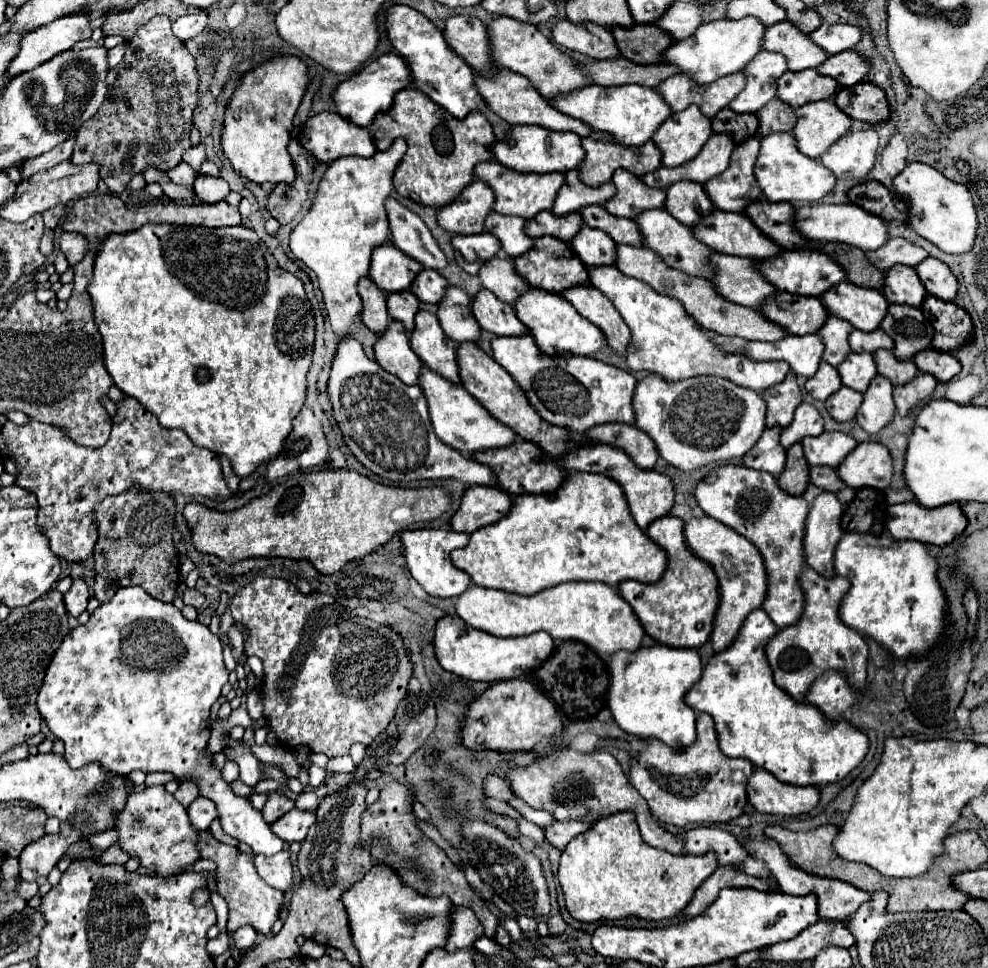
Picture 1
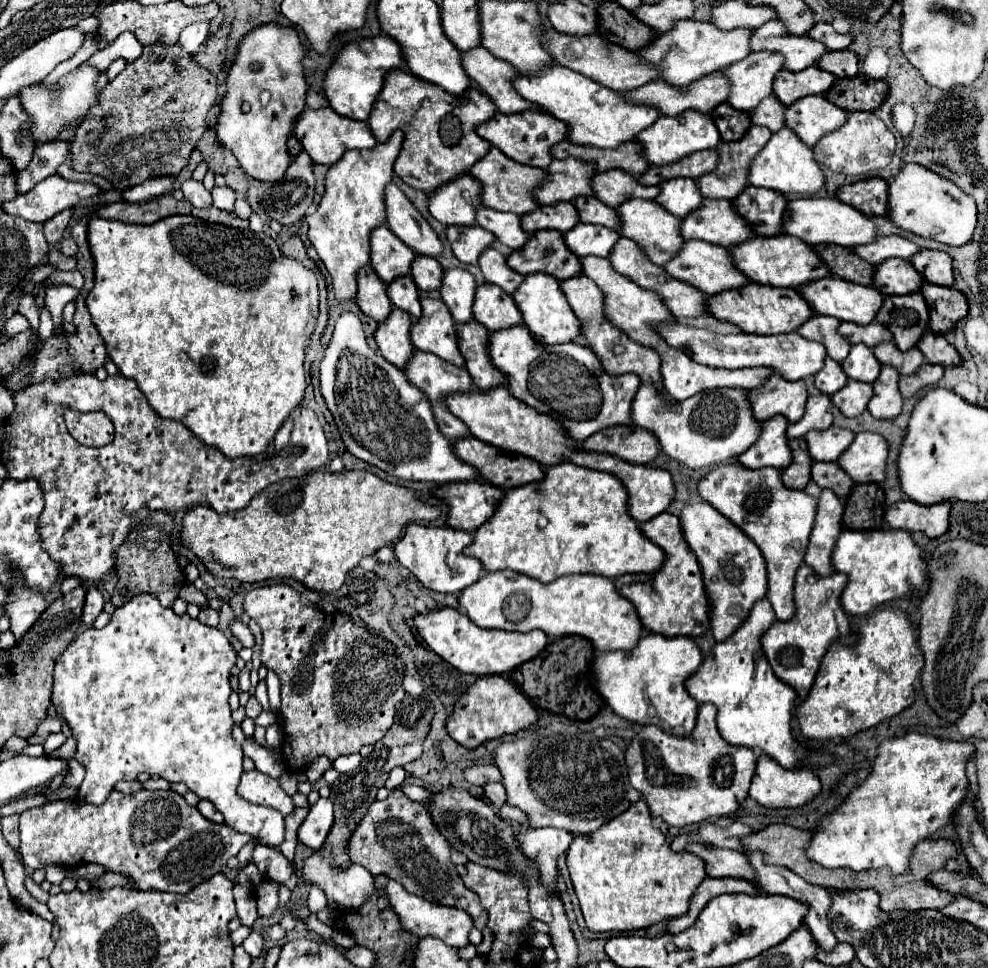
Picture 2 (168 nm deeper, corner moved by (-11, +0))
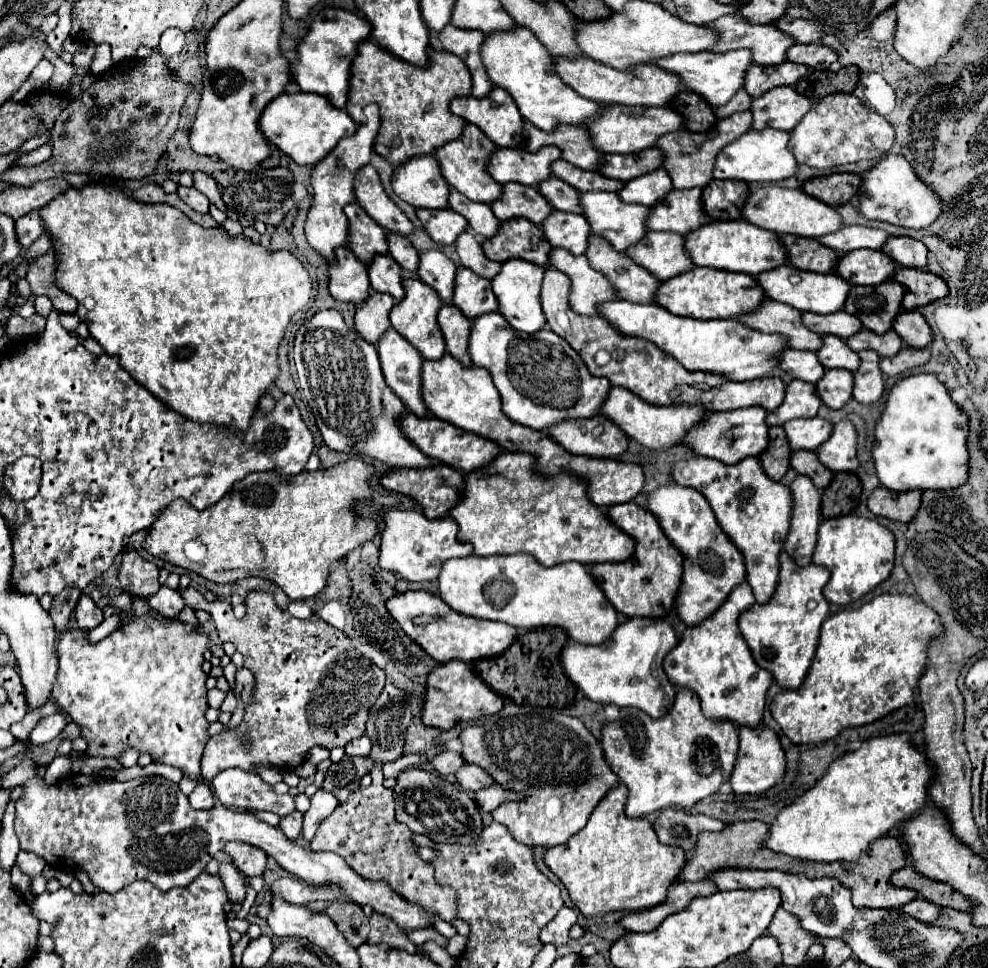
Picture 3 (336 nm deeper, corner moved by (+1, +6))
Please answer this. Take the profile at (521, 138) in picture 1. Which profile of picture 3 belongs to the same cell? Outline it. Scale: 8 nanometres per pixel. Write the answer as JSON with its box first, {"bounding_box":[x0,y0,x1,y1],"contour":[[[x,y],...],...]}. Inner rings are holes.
{"bounding_box":[449,86,523,148],"contour":[[[493,86],[493,90],[485,98],[459,96],[459,98],[453,98],[449,106],[451,106],[453,114],[457,114],[463,120],[467,120],[469,124],[475,124],[477,128],[481,128],[485,132],[485,136],[489,140],[493,140],[497,146],[503,146],[503,148],[519,148],[521,146],[523,118],[519,114],[517,106],[511,102],[511,96],[503,88]]]}

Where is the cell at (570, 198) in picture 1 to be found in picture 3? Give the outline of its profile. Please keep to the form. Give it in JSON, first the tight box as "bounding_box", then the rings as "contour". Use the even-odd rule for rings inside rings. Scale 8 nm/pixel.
{"bounding_box":[487,146,561,186],"contour":[[[543,146],[537,152],[499,148],[487,160],[487,172],[499,184],[519,182],[525,186],[537,186],[551,176],[551,162],[559,158],[561,154],[555,146]]]}

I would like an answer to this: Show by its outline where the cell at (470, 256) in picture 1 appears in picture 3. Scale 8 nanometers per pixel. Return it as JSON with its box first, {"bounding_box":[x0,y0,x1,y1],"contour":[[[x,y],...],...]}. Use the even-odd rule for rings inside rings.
{"bounding_box":[415,208,467,244],"contour":[[[419,208],[415,210],[417,218],[423,222],[427,234],[439,244],[453,244],[455,236],[467,230],[467,220],[461,214],[455,214],[451,208],[445,210],[429,210],[429,208]]]}

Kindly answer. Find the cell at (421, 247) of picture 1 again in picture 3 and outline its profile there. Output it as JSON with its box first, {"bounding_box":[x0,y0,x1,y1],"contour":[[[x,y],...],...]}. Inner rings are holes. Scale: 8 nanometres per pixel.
{"bounding_box":[355,164,413,234],"contour":[[[367,164],[355,174],[355,198],[361,204],[361,208],[385,230],[397,232],[397,234],[409,234],[413,230],[413,224],[409,218],[391,202],[391,198],[381,188],[377,170]]]}

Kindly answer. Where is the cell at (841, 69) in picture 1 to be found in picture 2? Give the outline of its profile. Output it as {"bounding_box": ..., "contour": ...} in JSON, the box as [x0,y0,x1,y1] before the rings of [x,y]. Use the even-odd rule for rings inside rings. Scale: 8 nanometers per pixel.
{"bounding_box":[819,50,859,78],"contour":[[[837,50],[837,52],[827,52],[819,62],[819,68],[825,72],[835,74],[837,78],[853,78],[859,74],[859,58],[851,50]]]}

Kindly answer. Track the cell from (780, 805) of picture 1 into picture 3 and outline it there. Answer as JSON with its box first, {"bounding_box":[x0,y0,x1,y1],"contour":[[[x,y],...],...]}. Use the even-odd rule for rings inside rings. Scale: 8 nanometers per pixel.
{"bounding_box":[731,726,785,794],"contour":[[[741,726],[739,728],[739,754],[731,772],[731,786],[735,794],[761,794],[765,790],[769,790],[773,784],[781,782],[785,776],[785,752],[779,744],[777,734],[767,728],[767,726],[759,726],[759,728],[749,728],[749,726]]]}

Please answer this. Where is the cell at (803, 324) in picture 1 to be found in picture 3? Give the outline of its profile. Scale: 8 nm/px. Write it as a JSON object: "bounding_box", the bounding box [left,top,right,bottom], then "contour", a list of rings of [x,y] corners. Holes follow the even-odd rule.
{"bounding_box":[655,266,765,320],"contour":[[[697,266],[691,268],[687,274],[677,274],[675,278],[661,282],[661,286],[655,292],[655,302],[665,310],[679,316],[691,316],[701,320],[739,318],[743,314],[757,310],[763,298],[765,298],[763,288],[749,274],[727,272],[717,268],[697,268]]]}

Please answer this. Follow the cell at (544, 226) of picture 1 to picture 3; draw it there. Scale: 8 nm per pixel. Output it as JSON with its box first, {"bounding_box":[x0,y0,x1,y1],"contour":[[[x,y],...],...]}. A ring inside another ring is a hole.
{"bounding_box":[489,182,553,224],"contour":[[[517,182],[503,184],[501,196],[489,206],[501,222],[511,218],[525,218],[533,224],[541,224],[543,218],[553,212],[547,200],[533,186],[523,186]]]}

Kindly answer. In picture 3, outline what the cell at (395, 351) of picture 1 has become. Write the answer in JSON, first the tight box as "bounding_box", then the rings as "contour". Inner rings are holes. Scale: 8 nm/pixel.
{"bounding_box":[355,290,395,344],"contour":[[[373,290],[371,296],[355,312],[355,330],[367,342],[375,344],[381,338],[381,334],[391,326],[389,312],[391,312],[393,304],[395,304],[393,296]]]}

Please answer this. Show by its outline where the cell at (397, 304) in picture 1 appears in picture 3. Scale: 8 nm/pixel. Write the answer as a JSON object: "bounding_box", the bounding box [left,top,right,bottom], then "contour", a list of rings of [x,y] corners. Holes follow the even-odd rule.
{"bounding_box":[367,254,403,300],"contour":[[[375,254],[371,264],[367,266],[369,280],[373,290],[391,294],[395,300],[403,298],[403,286],[399,276],[399,264],[387,254]]]}

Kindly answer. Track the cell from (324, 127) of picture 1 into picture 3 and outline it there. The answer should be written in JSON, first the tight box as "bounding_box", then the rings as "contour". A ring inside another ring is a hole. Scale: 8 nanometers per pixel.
{"bounding_box":[259,92,357,166],"contour":[[[283,92],[277,98],[273,98],[261,112],[259,130],[273,146],[277,146],[283,154],[287,154],[295,164],[315,166],[335,148],[335,144],[343,136],[355,132],[357,124],[351,120],[351,116],[345,110],[331,106],[331,102],[327,102],[327,98],[319,94]]]}

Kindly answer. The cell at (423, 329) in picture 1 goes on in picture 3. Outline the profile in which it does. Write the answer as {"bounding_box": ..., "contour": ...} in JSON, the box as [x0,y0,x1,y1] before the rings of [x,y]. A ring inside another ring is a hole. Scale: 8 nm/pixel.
{"bounding_box":[389,278,445,360],"contour":[[[413,278],[403,280],[403,290],[405,290],[403,300],[399,300],[399,302],[391,308],[391,314],[389,314],[391,326],[393,326],[403,338],[407,338],[407,340],[421,352],[423,358],[427,358],[427,360],[441,358],[441,356],[445,354],[445,342],[443,342],[443,334],[441,334],[441,330],[439,330],[439,326],[437,326],[437,312],[439,312],[439,308],[443,306],[439,294],[437,294],[435,290],[431,290],[431,286],[427,286],[425,282],[413,280]]]}

